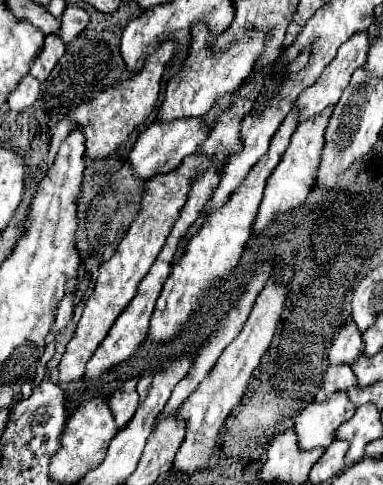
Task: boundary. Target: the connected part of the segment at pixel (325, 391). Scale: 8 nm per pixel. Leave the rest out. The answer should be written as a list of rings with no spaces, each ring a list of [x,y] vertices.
[[[338,365],[338,367],[328,367],[326,375],[324,375],[324,381],[322,381],[322,387],[316,395],[316,403],[324,401],[326,397],[330,397],[332,393],[338,393],[338,391],[348,391],[352,387],[358,387],[356,383],[356,377],[352,373],[352,369],[348,365]]]

